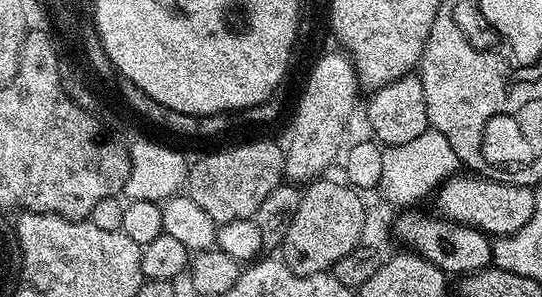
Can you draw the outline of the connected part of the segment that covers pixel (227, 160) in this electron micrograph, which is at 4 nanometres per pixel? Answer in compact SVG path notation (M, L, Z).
M258 139L255 143L234 146L223 146L223 151L214 151L195 163L193 160L186 172L185 194L219 225L228 221L253 219L264 197L268 197L272 189L283 186L286 173L286 157L279 144L277 147L266 139Z

